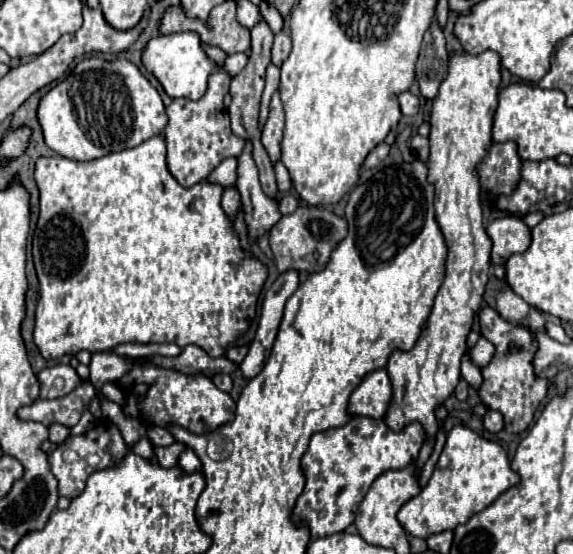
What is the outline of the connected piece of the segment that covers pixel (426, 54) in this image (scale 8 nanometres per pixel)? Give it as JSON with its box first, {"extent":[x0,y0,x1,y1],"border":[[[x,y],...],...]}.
{"extent":[415,21,447,99],"border":[[[433,21],[429,31],[425,33],[421,53],[417,59],[415,75],[419,81],[421,95],[427,99],[433,99],[437,95],[439,83],[447,75],[447,49],[445,49],[445,37],[439,25]]]}

